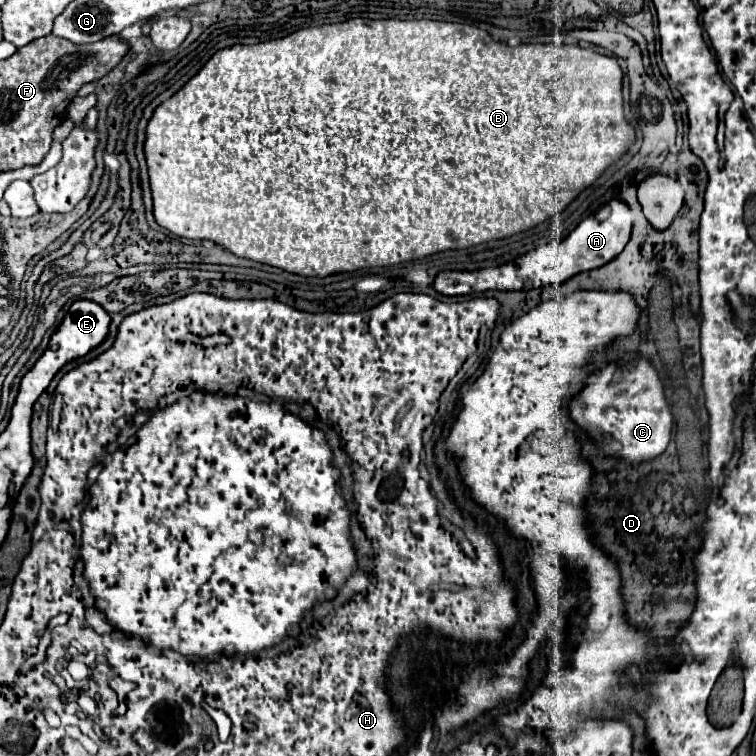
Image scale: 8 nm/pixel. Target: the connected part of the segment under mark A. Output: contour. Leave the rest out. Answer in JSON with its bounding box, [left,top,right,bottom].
[433,200,633,296]

